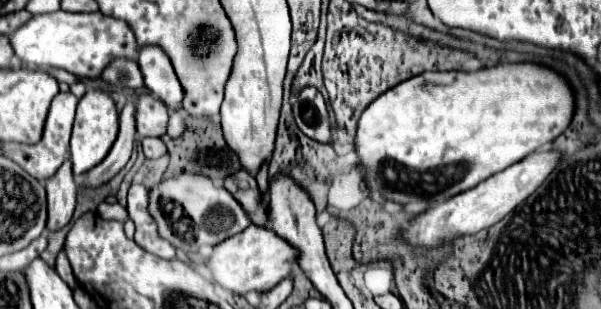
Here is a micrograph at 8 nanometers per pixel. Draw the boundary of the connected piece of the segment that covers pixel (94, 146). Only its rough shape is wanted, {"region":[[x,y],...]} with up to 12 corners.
{"region":[[88,90],[78,102],[70,160],[82,176],[118,136],[112,96]]}

